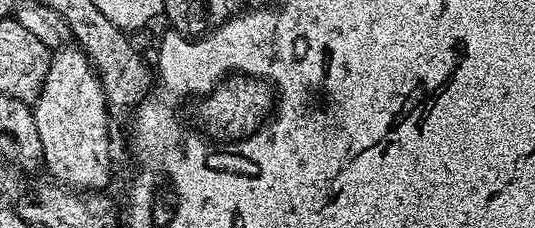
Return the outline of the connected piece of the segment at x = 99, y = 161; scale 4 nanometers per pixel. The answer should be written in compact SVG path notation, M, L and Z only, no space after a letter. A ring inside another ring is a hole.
M65 46L52 52L52 61L46 74L46 82L34 101L38 138L42 138L42 164L53 181L73 190L104 190L112 176L112 144L108 141L110 113L100 77L87 53L76 46Z

